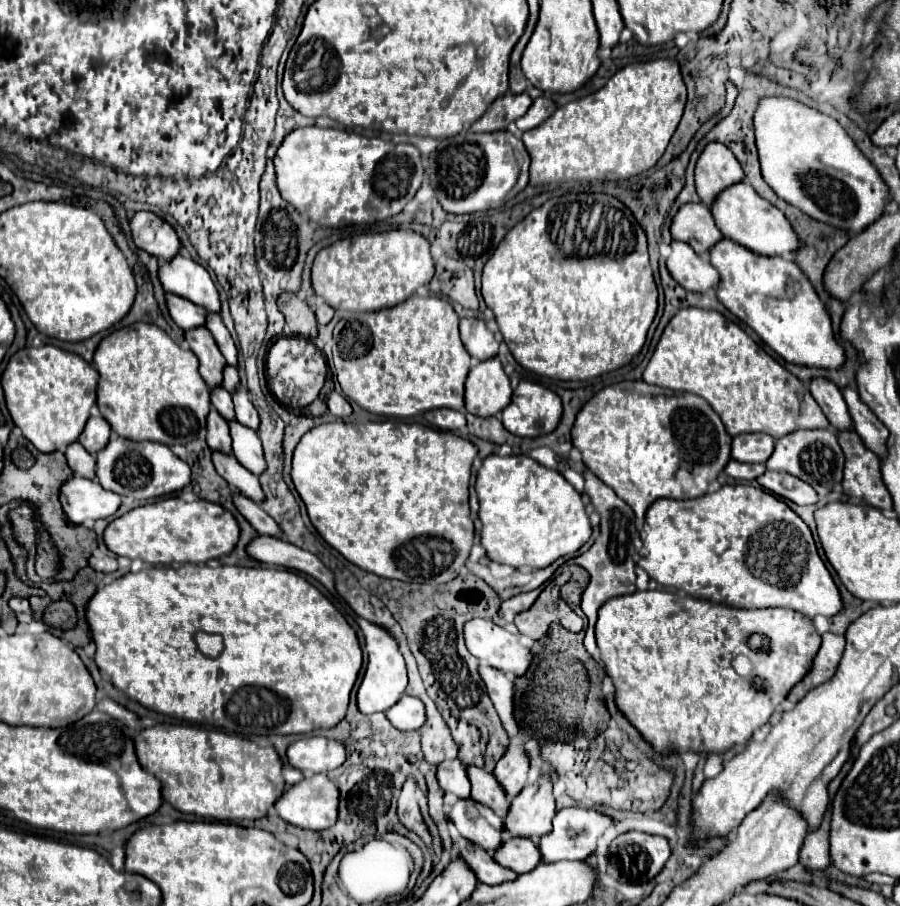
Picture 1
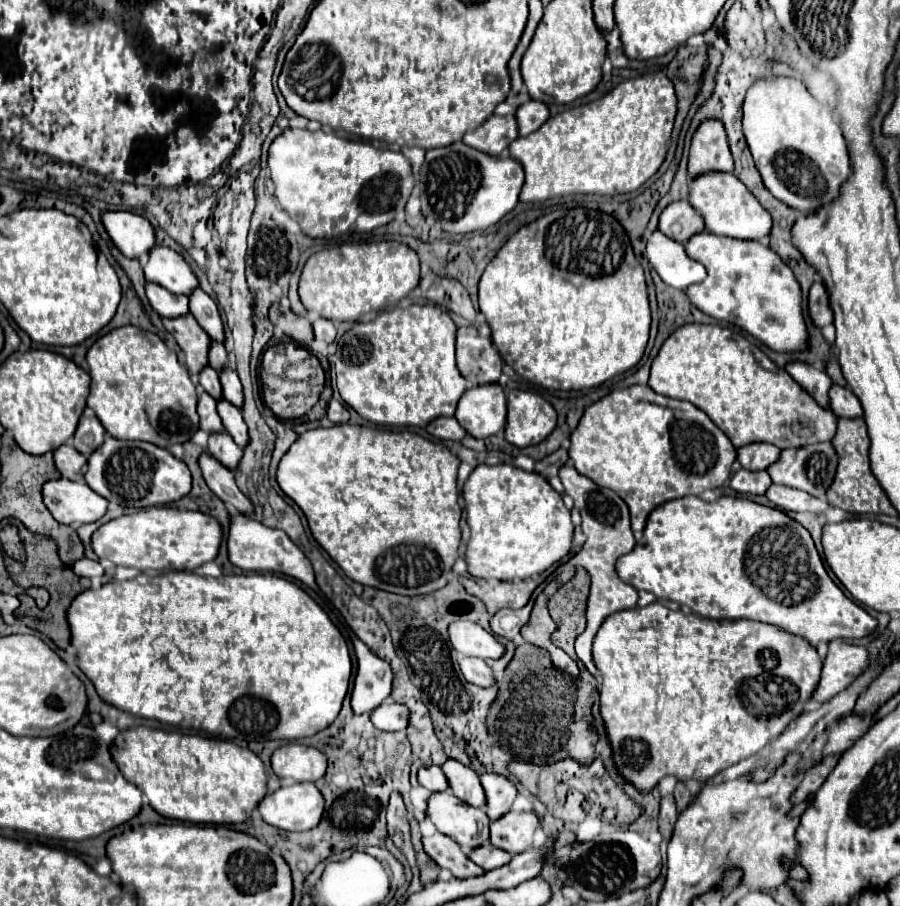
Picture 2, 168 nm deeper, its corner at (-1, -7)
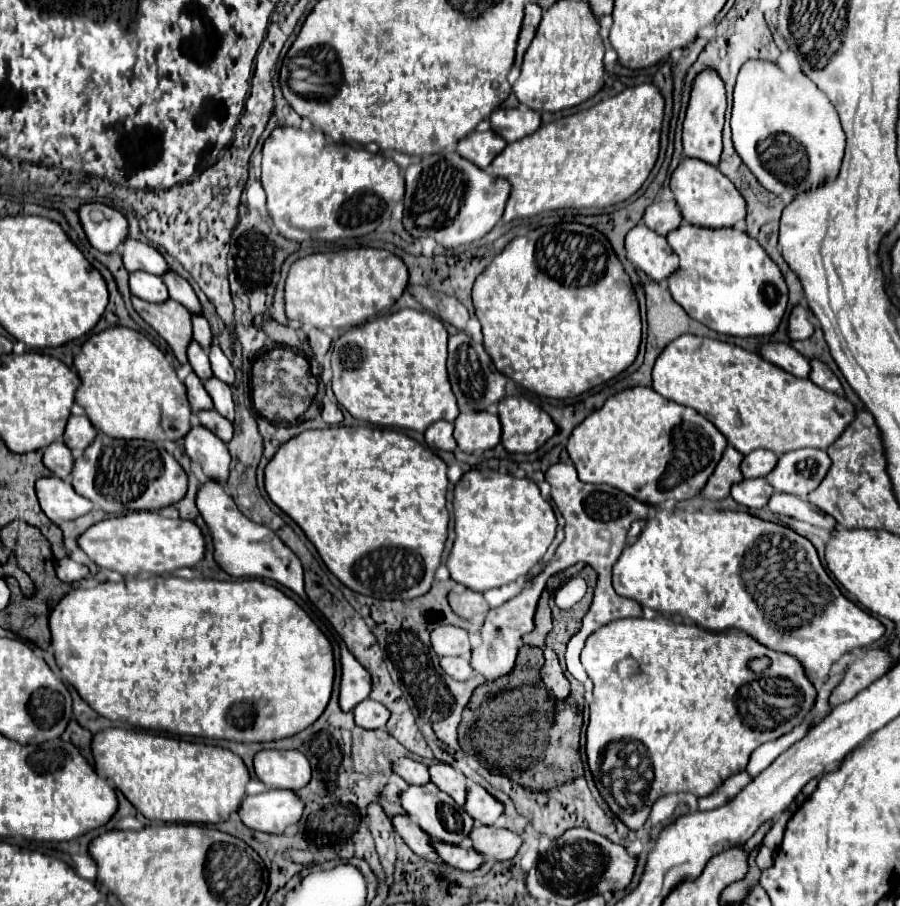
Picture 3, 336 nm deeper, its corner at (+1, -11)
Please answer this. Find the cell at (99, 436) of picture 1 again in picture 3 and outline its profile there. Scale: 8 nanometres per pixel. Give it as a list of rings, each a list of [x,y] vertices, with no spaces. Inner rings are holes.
[[[74,403],[71,409],[70,419],[68,419],[68,425],[66,425],[66,433],[64,433],[66,445],[72,451],[82,453],[94,441],[94,437],[96,437],[96,429],[86,419],[84,409],[77,403]]]

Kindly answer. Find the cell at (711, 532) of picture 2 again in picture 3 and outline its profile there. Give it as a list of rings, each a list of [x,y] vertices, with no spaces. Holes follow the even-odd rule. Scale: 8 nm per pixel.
[[[654,509],[636,543],[628,545],[614,565],[614,589],[642,607],[664,615],[680,615],[710,631],[740,629],[760,645],[796,657],[810,681],[828,677],[830,667],[842,655],[858,647],[868,647],[884,635],[884,625],[874,615],[842,595],[806,537],[744,511],[690,513]]]

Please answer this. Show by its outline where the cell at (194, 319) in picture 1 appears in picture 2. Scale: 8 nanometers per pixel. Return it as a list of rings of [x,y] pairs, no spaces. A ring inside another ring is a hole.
[[[146,283],[146,295],[148,295],[148,301],[154,307],[154,311],[160,313],[160,317],[176,319],[176,317],[182,317],[182,315],[190,313],[186,297],[172,295],[170,291],[162,289],[160,285]]]

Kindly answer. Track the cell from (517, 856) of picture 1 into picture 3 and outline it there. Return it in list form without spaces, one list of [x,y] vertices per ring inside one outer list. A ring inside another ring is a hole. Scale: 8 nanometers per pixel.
[[[460,841],[456,845],[450,843],[434,843],[432,845],[434,851],[438,853],[438,857],[454,869],[462,869],[462,871],[474,871],[478,869],[484,859],[480,857],[480,853],[476,853],[470,845],[470,841]]]

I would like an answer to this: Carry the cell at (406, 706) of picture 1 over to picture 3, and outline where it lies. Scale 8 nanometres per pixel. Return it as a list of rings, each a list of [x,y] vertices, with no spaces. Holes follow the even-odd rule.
[[[372,699],[360,701],[360,705],[356,705],[352,713],[354,713],[356,725],[364,729],[380,729],[388,721],[388,709]]]

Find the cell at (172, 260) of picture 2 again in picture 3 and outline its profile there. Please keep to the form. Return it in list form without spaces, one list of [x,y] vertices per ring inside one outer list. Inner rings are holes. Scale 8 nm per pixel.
[[[124,239],[122,243],[122,263],[124,267],[132,271],[146,271],[160,277],[160,273],[168,271],[168,265],[164,257],[158,253],[158,249],[150,247],[148,243],[136,241],[136,239]]]

